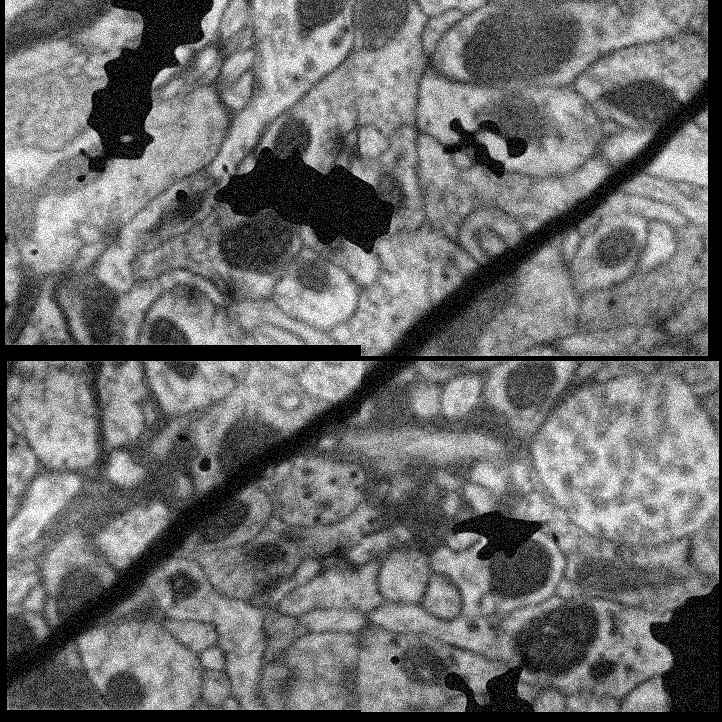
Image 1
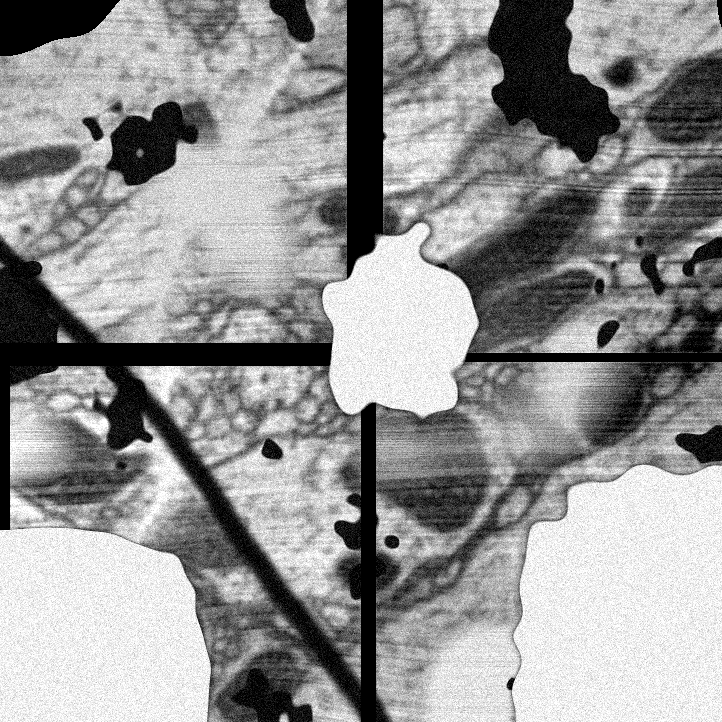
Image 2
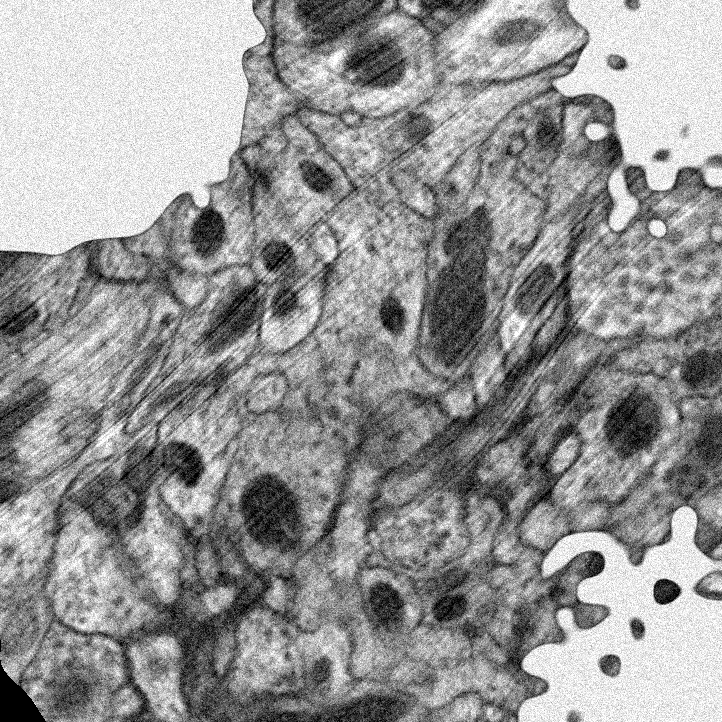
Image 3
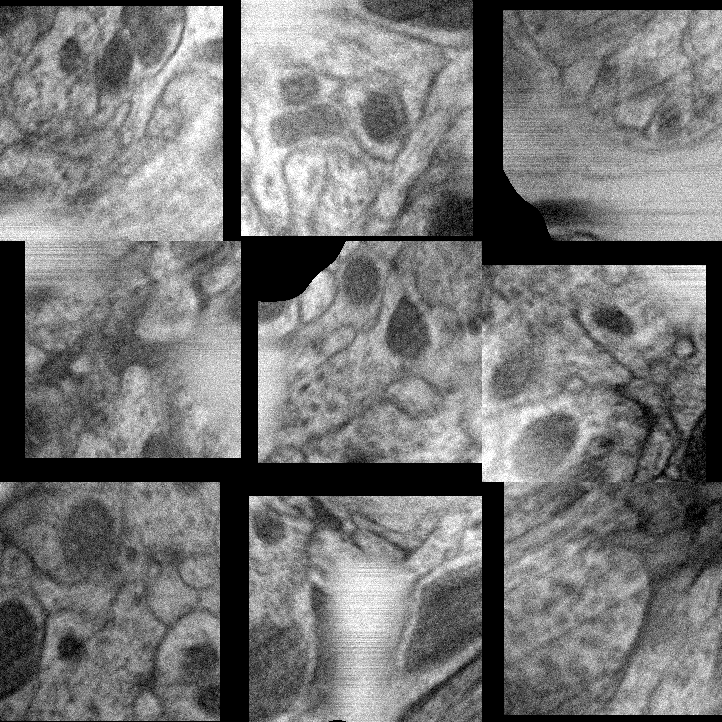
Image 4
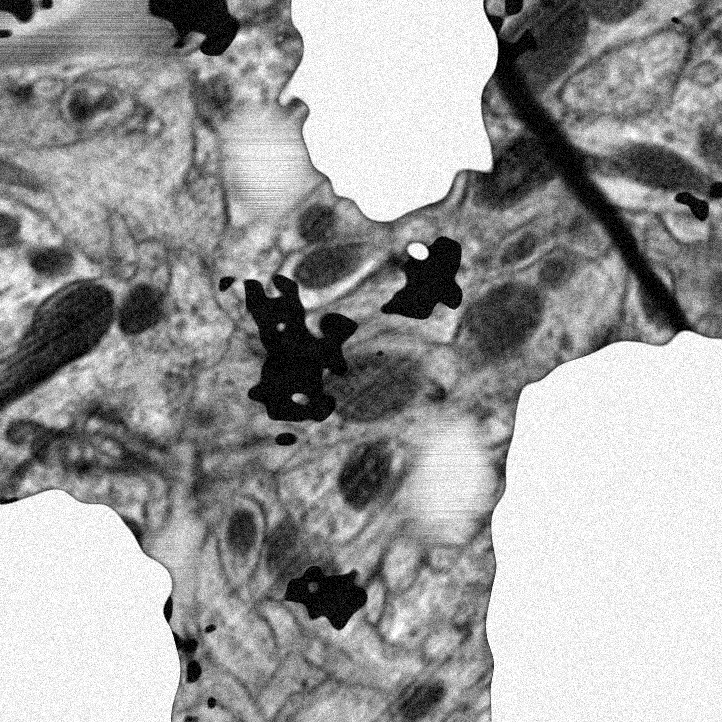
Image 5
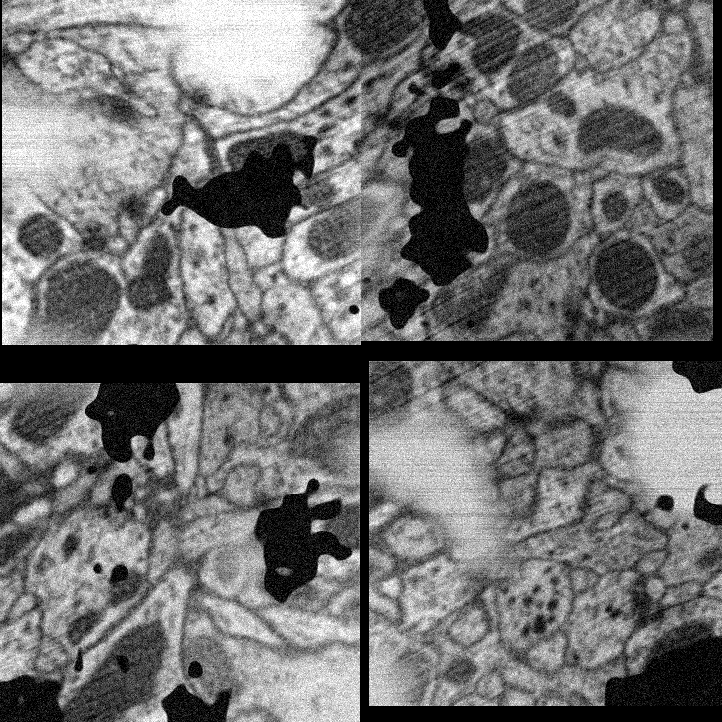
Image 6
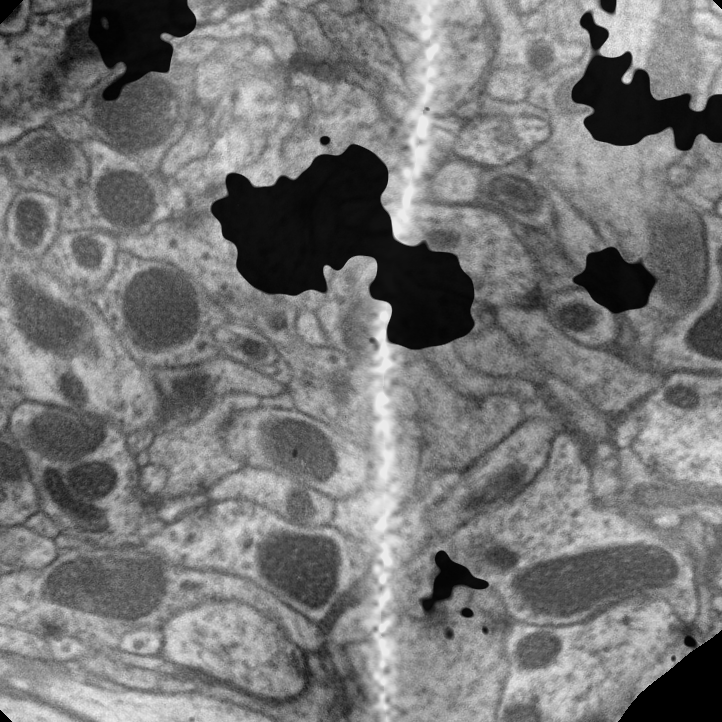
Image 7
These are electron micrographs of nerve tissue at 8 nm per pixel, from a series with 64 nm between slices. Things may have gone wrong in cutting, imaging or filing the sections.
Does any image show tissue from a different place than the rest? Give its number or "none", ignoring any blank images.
2

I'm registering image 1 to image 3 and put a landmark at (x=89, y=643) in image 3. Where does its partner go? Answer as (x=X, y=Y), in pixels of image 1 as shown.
(x=13, y=445)

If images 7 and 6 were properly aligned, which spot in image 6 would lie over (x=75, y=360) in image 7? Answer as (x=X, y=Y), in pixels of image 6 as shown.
(x=567, y=122)

